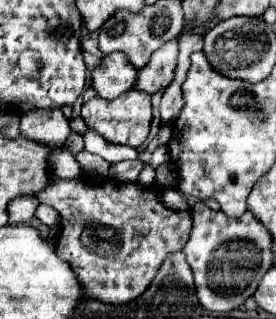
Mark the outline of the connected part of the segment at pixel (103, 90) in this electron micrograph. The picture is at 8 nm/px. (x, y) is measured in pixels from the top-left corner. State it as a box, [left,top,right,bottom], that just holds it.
[92,52,138,100]

